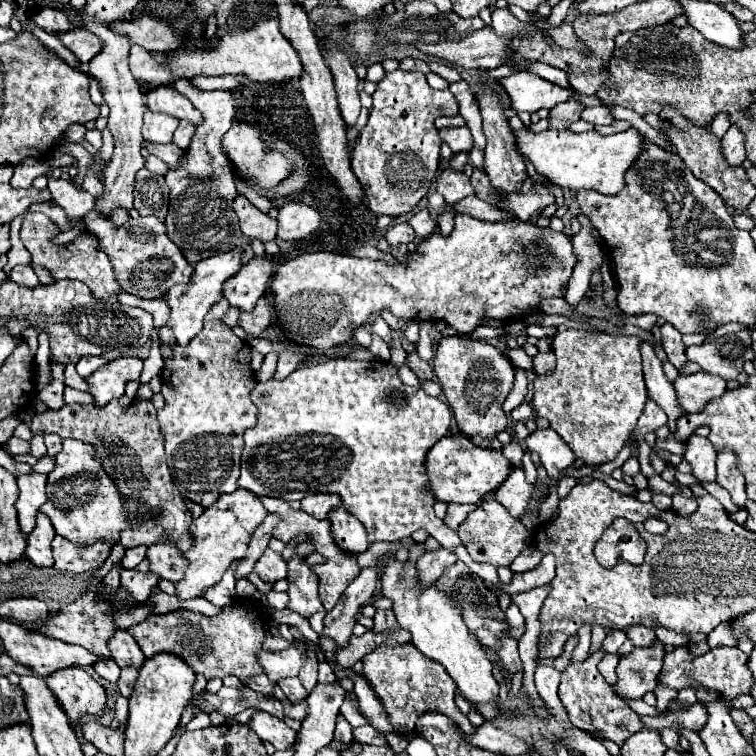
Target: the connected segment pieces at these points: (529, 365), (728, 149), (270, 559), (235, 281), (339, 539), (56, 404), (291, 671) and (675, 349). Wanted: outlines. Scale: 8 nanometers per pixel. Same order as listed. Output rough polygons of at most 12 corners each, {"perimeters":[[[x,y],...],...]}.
{"perimeters":[[[521,348],[507,350],[515,366],[535,372],[531,356]],[[737,126],[723,136],[723,152],[731,166],[745,160],[745,136]],[[267,548],[253,572],[275,584],[287,576],[281,554]],[[255,256],[223,284],[231,306],[249,312],[275,266]],[[343,502],[327,518],[335,542],[353,554],[367,550],[363,524]],[[51,364],[53,382],[39,392],[51,410],[65,406],[63,366]],[[293,644],[279,652],[261,650],[259,662],[277,682],[297,676],[307,650]],[[669,322],[661,326],[661,346],[677,370],[687,362],[685,346]]]}

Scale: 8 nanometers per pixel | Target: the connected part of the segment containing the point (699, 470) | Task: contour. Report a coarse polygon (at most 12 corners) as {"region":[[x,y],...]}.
{"region":[[691,434],[685,460],[701,482],[716,480],[717,453],[706,437]]}

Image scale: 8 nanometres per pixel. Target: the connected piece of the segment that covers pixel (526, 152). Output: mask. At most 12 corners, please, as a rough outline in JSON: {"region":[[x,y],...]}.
{"region":[[637,128],[517,130],[517,148],[561,188],[615,196],[645,150]]}

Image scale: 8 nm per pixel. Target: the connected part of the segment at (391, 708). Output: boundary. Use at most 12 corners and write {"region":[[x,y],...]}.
{"region":[[411,642],[363,658],[395,730],[427,712],[467,734],[455,682]]}

